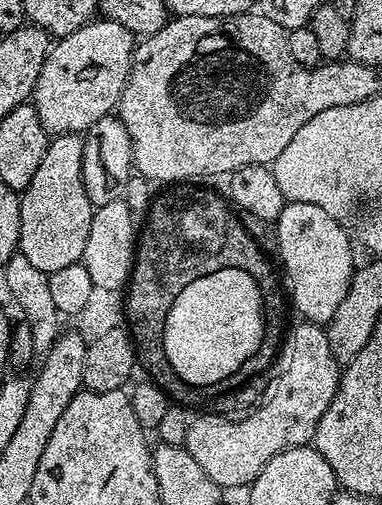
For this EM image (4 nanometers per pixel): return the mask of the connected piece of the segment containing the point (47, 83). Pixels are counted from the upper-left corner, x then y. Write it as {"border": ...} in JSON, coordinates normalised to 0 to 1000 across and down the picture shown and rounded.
{"border":[[[277,36],[241,38],[236,48],[191,59],[191,67],[152,73],[118,115],[118,131],[107,131],[107,154],[97,154],[86,192],[97,226],[107,226],[113,255],[136,271],[168,269],[183,261],[217,265],[243,250],[243,242],[293,228],[304,220],[322,172],[332,168],[356,85],[359,73],[327,59],[327,51]]]}

